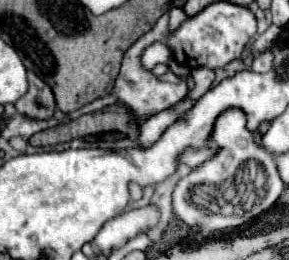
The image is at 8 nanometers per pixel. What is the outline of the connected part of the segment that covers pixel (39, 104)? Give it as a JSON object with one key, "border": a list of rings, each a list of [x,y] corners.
{"border":[[[28,71],[28,91],[16,101],[16,109],[32,119],[50,119],[56,111],[56,101],[50,87],[32,71]]]}

